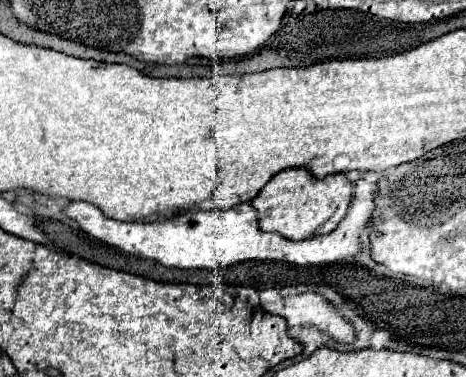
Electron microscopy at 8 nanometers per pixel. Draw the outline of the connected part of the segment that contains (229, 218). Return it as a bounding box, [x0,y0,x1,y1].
[64,174,380,268]

